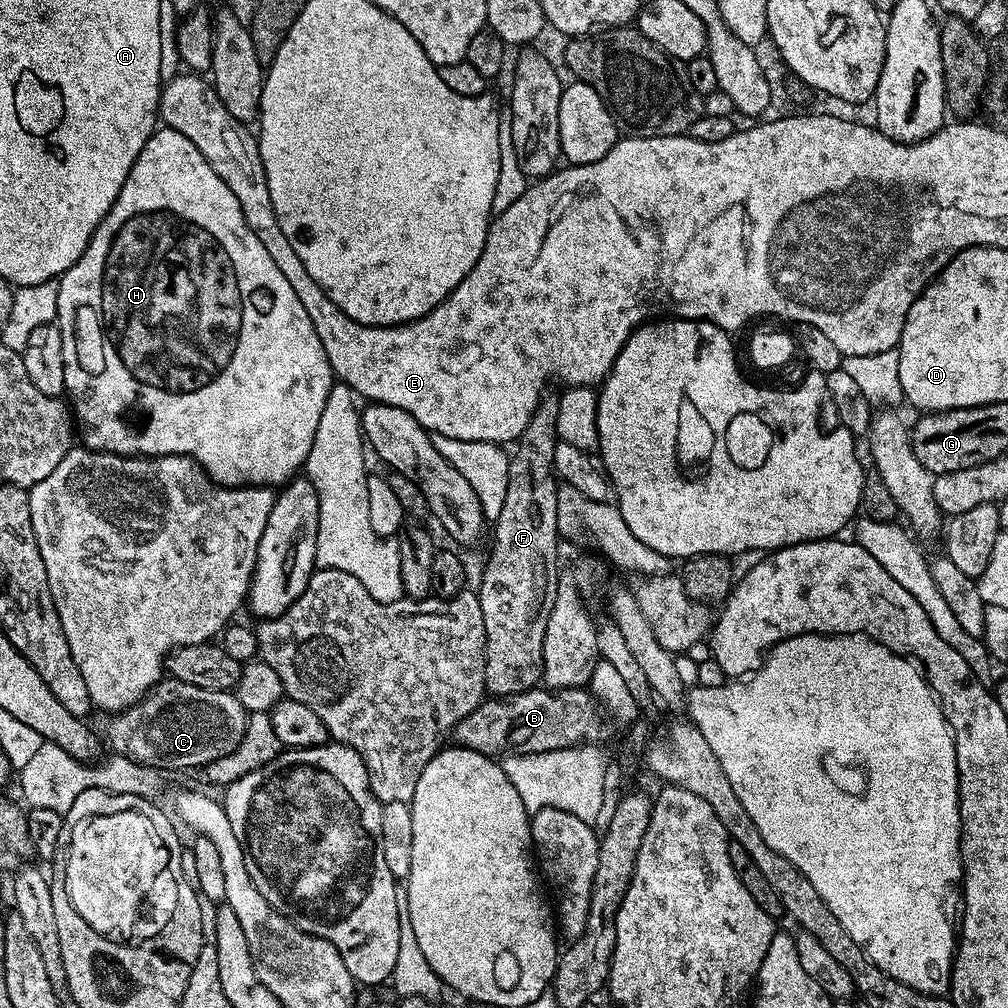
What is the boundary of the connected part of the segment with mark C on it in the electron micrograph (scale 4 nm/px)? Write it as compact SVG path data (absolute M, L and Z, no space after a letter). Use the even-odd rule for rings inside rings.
M171 678L161 679L140 701L125 712L107 717L103 739L117 756L128 756L151 768L203 769L204 765L230 754L246 734L249 713L231 691L202 690Z

